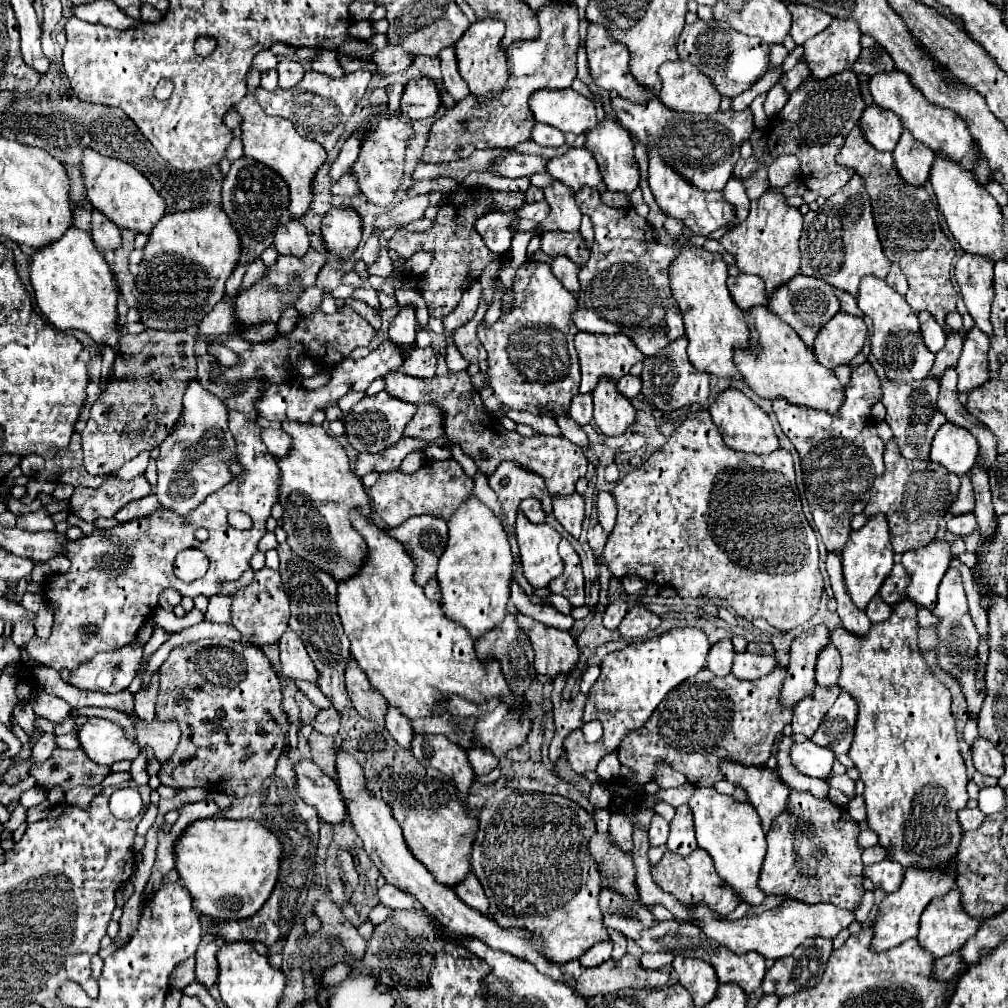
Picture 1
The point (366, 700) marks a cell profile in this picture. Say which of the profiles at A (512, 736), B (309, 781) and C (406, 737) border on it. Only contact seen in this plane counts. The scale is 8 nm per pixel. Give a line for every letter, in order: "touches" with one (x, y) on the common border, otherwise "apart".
A: touches (369, 679)
B: apart
C: touches (384, 715)

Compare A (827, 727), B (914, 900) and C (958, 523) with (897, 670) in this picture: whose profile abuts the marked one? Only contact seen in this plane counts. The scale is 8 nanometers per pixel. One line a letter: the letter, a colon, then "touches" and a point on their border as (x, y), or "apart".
A: touches (856, 717)
B: touches (930, 868)
C: apart

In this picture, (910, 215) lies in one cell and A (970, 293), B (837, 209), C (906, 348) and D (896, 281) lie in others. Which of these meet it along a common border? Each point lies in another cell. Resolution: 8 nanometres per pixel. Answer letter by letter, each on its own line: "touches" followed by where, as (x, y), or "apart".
A: touches (954, 279)
B: touches (873, 216)
C: touches (909, 304)
D: touches (903, 273)

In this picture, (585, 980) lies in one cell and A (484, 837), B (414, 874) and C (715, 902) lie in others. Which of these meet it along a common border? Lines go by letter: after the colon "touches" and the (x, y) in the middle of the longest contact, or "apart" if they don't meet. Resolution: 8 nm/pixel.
A: touches (569, 961)
B: touches (566, 973)
C: apart

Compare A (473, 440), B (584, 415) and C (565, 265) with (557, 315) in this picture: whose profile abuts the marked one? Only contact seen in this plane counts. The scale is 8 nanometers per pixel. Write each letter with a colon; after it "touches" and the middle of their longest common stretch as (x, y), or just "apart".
A: touches (473, 385)
B: touches (570, 403)
C: touches (560, 281)

